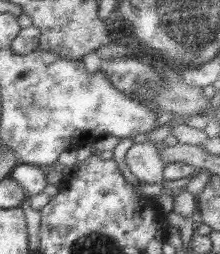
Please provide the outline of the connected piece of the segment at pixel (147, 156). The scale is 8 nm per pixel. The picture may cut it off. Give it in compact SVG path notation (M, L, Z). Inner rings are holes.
M150 141L132 144L125 160L138 181L151 184L166 181L163 174L165 163L156 144Z

